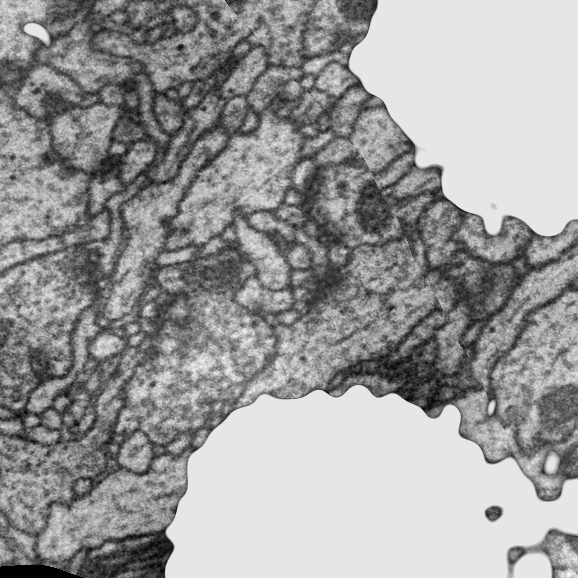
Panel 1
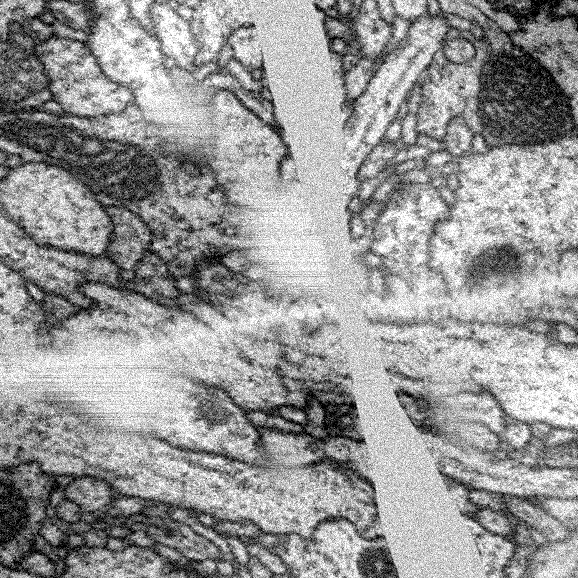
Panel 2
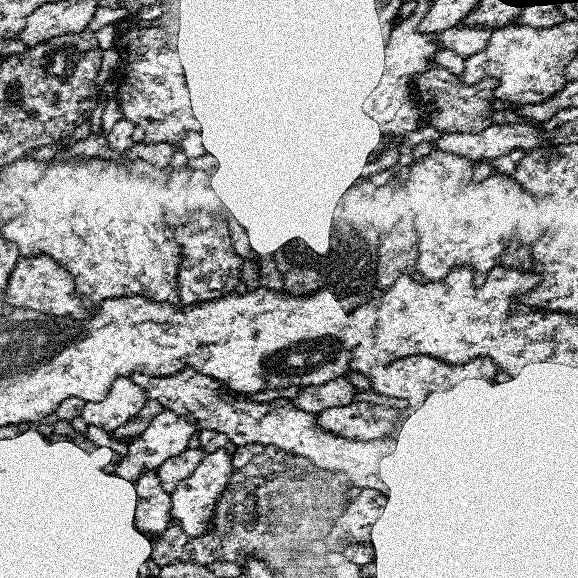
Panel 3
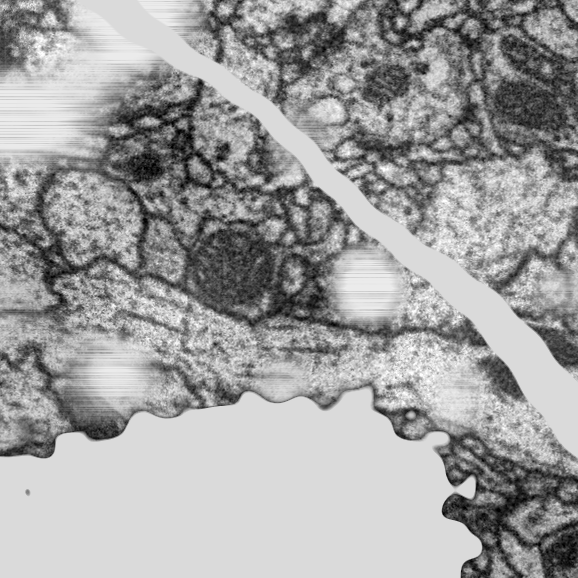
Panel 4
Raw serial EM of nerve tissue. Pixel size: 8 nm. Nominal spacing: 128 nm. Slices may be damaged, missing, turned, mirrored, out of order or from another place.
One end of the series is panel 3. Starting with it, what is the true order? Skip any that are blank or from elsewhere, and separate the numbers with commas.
3, 4, 2, 1

